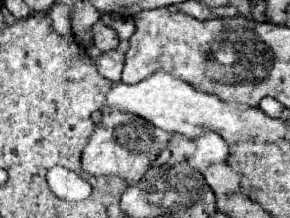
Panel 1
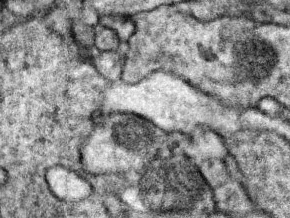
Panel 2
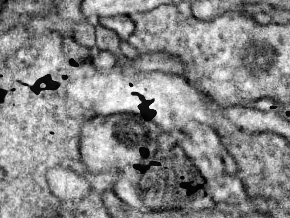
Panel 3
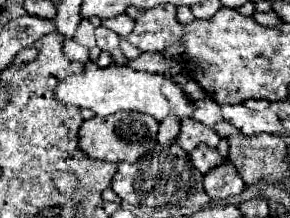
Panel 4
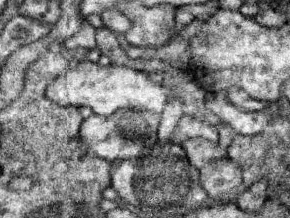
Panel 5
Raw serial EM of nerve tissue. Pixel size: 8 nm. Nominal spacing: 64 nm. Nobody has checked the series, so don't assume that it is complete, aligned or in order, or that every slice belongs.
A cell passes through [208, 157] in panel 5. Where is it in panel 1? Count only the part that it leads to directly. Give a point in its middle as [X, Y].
[224, 181]

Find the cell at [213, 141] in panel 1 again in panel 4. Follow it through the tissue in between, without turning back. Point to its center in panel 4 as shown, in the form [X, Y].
[194, 135]

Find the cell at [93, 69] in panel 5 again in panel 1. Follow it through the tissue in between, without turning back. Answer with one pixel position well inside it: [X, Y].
[171, 105]

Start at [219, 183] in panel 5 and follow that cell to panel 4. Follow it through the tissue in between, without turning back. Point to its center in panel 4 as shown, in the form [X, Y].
[224, 183]

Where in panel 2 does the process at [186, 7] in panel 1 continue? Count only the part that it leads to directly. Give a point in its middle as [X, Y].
[203, 9]

